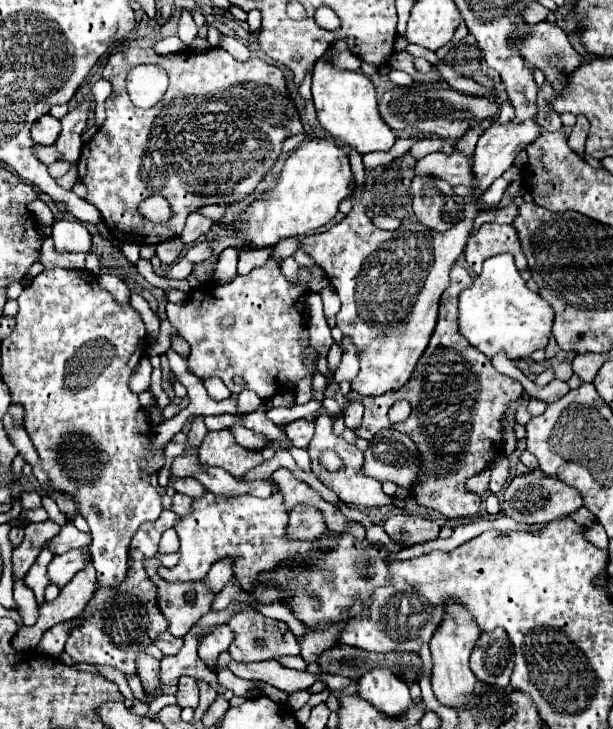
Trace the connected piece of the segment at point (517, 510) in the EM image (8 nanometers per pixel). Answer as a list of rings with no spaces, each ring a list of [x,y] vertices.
[[[539,467],[531,469],[525,475],[517,475],[509,487],[503,491],[503,501],[501,501],[501,513],[505,517],[515,519],[517,523],[533,525],[533,523],[549,523],[561,515],[571,515],[583,505],[583,497],[577,489],[569,487],[557,477],[541,473]]]

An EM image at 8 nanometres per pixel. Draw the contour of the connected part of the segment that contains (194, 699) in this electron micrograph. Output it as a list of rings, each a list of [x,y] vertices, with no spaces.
[[[181,677],[179,679],[179,691],[177,691],[177,703],[181,707],[197,707],[199,703],[199,685],[193,677]]]

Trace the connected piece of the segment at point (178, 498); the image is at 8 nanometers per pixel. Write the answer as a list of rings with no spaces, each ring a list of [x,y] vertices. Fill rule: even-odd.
[[[175,493],[173,495],[173,511],[177,513],[177,515],[189,515],[189,513],[193,513],[193,499],[191,497],[187,497],[187,495],[181,495],[181,493]]]

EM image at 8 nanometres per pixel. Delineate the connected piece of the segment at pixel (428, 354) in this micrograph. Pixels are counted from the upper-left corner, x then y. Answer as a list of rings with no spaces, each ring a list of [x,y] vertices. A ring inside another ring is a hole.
[[[451,267],[451,283],[441,295],[437,327],[405,387],[383,397],[363,397],[353,391],[347,395],[347,399],[361,401],[365,407],[363,423],[357,429],[357,435],[363,439],[377,435],[381,429],[397,429],[397,425],[389,421],[387,409],[399,399],[411,403],[413,411],[407,421],[399,423],[399,431],[407,433],[421,453],[421,475],[413,495],[421,505],[427,505],[448,518],[467,517],[479,512],[481,497],[467,493],[465,481],[483,471],[487,463],[501,453],[495,451],[503,445],[501,417],[507,403],[523,393],[519,381],[497,373],[489,359],[481,355],[479,349],[473,349],[473,345],[469,345],[469,341],[457,331],[457,297],[469,281],[471,275],[463,267]],[[467,363],[477,363],[471,373],[467,373]]]

